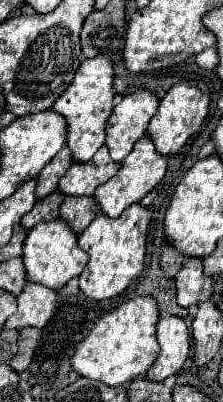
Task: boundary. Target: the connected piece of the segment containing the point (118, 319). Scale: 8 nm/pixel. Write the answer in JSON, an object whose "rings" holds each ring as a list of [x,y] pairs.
{"rings":[[[137,296],[99,318],[87,338],[83,338],[73,354],[73,370],[85,378],[105,382],[109,386],[125,386],[139,374],[147,372],[157,360],[157,322],[159,310],[153,296]]]}

